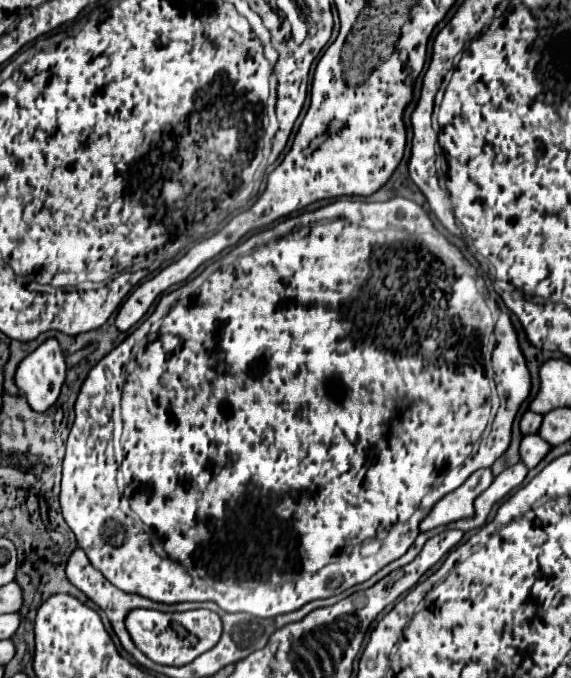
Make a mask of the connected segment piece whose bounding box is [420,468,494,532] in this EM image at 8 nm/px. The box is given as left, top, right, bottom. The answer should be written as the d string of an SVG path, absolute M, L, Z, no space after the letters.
M478 470L476 474L472 474L472 478L460 486L460 490L456 490L456 494L446 494L434 508L432 514L428 514L428 518L424 518L424 522L420 524L420 530L426 532L430 528L436 526L444 526L462 518L470 518L474 514L474 500L492 484L494 476L492 470Z

